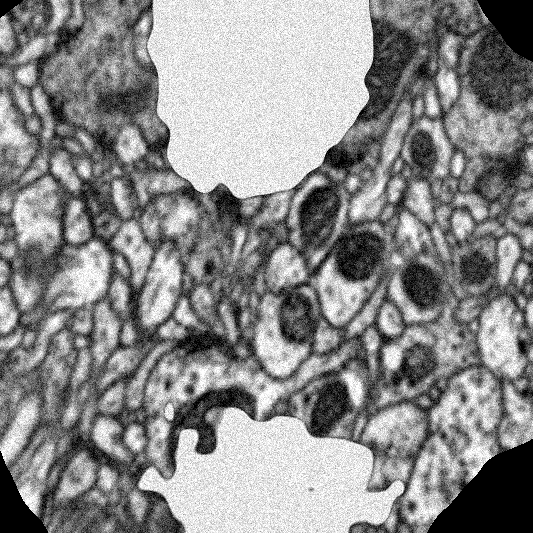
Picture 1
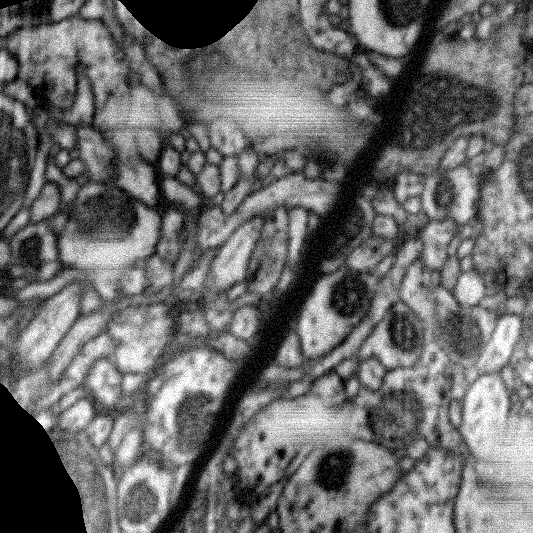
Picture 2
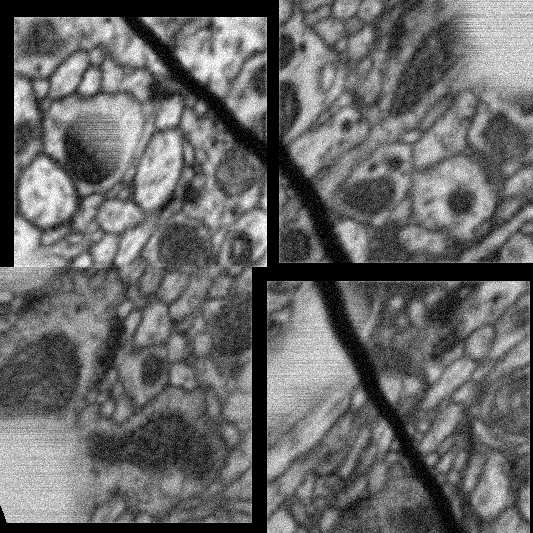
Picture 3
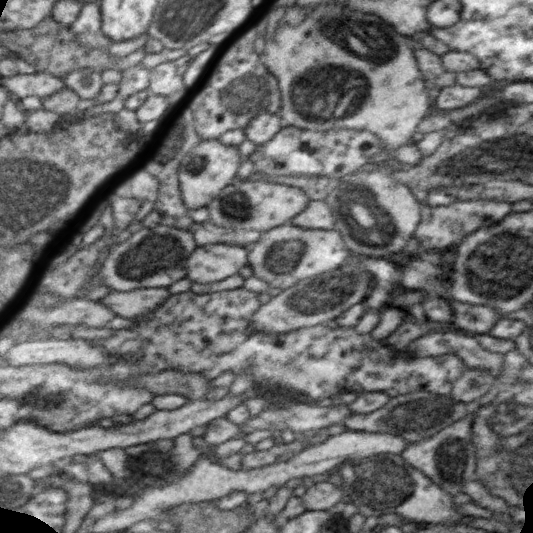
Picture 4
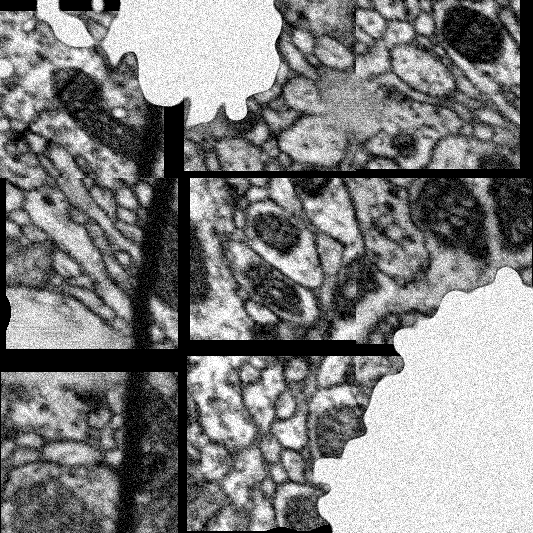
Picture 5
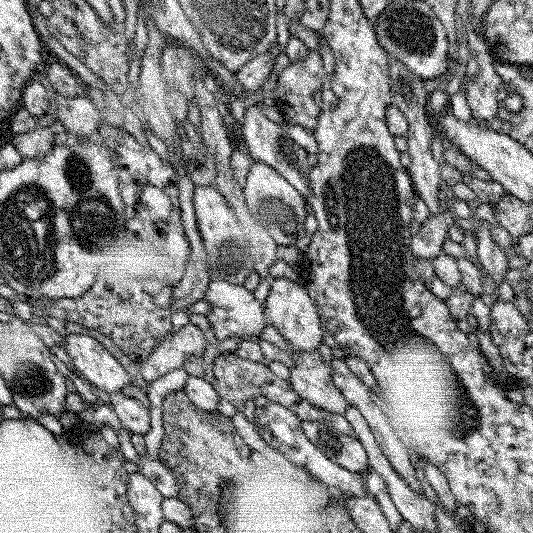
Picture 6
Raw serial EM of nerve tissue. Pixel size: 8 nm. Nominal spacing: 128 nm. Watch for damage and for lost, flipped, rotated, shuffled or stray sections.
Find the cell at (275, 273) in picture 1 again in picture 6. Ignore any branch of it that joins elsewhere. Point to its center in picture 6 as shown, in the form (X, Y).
(288, 306)

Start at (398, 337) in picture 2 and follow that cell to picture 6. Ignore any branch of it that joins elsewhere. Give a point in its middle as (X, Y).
(233, 312)

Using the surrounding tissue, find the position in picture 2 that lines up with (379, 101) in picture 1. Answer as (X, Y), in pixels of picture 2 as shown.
(425, 150)

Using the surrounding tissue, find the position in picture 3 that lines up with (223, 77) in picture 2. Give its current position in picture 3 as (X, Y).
(427, 521)

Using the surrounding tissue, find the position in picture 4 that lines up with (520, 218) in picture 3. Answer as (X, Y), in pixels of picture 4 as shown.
(464, 336)

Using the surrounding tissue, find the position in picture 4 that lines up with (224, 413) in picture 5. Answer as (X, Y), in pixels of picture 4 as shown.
(429, 376)

